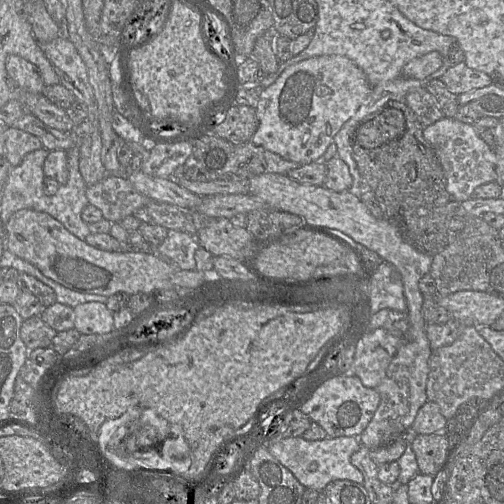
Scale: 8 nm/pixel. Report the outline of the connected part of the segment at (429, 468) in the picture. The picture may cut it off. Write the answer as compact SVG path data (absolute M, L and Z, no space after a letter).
M444 432L417 434L411 446L420 474L436 476L448 452L448 439Z

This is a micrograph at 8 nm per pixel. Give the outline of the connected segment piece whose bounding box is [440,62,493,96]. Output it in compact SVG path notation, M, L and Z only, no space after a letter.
M465 62L452 65L440 79L457 96L493 83L488 74L469 68Z

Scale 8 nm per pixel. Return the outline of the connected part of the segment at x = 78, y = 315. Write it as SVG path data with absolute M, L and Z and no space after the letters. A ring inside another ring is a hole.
M86 302L74 307L74 328L81 334L105 334L114 329L113 312L101 302Z

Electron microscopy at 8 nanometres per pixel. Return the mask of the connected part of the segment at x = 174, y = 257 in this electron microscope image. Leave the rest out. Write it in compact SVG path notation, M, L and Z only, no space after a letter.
M168 230L167 237L155 251L170 258L181 270L196 270L194 254L199 247L195 236Z

